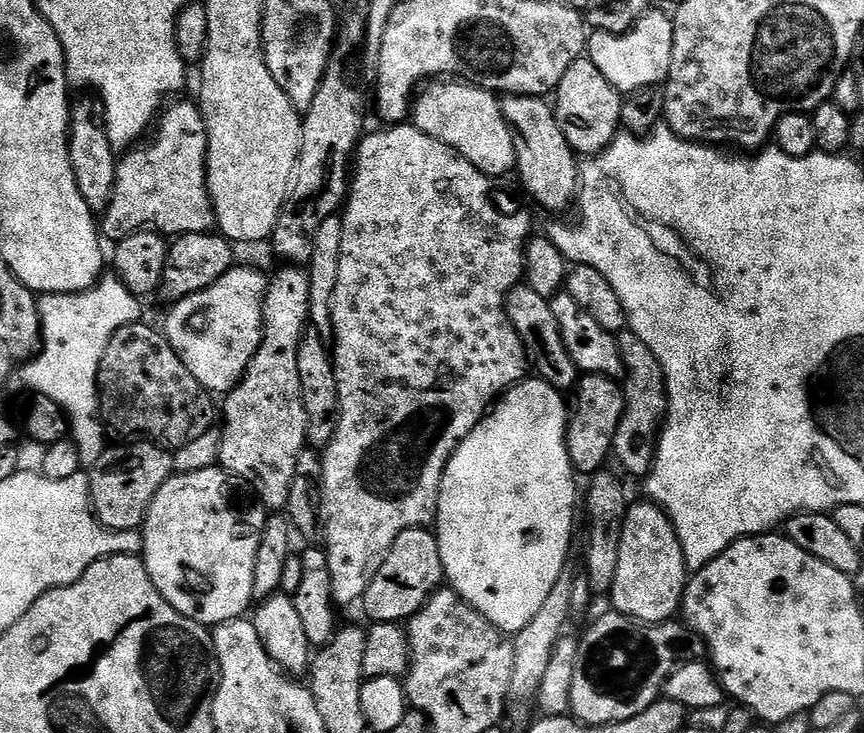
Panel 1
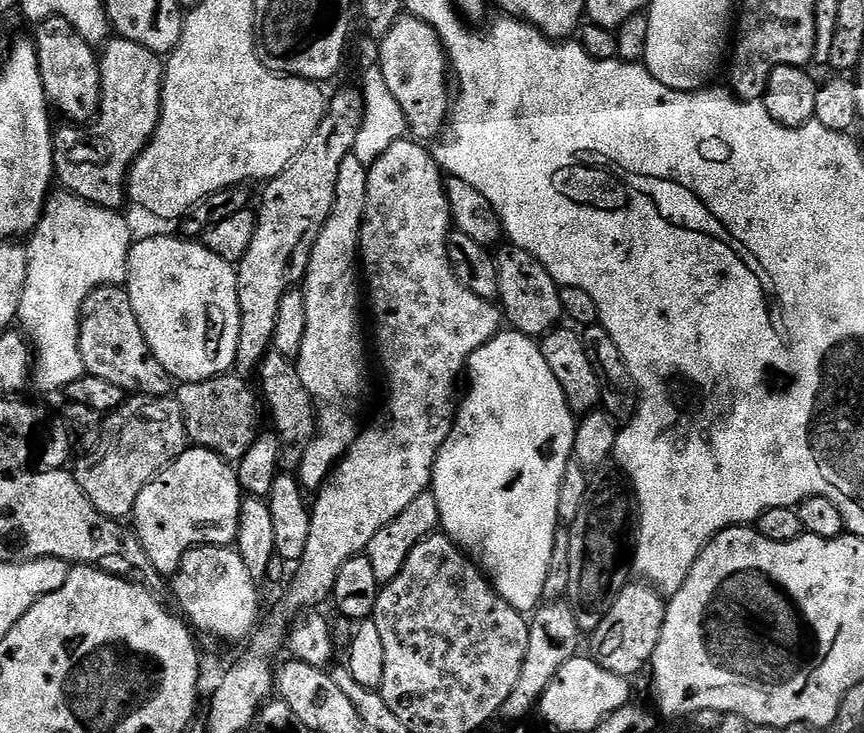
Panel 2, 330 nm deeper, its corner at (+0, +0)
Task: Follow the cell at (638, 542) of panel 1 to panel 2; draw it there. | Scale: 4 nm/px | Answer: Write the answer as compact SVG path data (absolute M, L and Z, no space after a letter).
M629 582L620 591L610 614L602 618L602 626L591 633L592 649L590 655L610 674L633 678L640 671L647 669L652 662L652 655L658 646L658 638L664 625L666 600L657 589L647 582Z

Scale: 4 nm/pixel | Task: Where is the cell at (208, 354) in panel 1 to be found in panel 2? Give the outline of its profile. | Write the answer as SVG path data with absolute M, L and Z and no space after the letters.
M177 236L137 239L128 255L126 287L134 314L138 314L142 334L146 334L150 350L154 350L154 358L162 362L173 381L193 384L225 375L235 365L240 337L238 282L236 268L218 258L218 254L214 254L203 242Z

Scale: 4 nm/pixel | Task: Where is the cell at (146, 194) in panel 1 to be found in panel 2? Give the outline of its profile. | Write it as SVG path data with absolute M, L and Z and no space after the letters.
M112 38L103 45L98 56L100 62L100 114L87 126L57 127L52 138L52 167L57 181L91 204L113 210L126 204L126 185L132 164L151 142L160 121L160 99L164 89L165 61L157 53L123 38Z

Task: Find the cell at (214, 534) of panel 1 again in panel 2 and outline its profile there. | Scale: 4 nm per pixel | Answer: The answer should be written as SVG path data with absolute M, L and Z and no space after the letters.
M189 447L172 464L168 465L155 480L152 480L138 494L138 502L134 506L132 516L136 520L134 536L138 541L141 553L148 555L148 560L153 569L164 578L176 575L180 568L182 558L192 548L198 548L202 544L218 544L232 546L239 536L240 502L242 489L237 469L231 463L205 448Z

